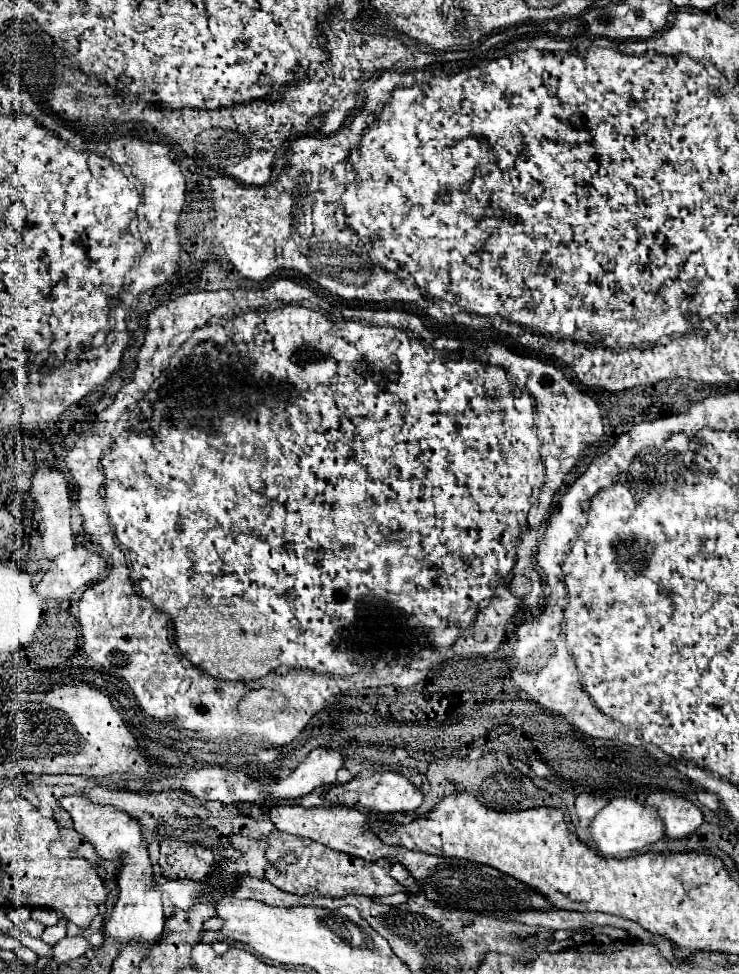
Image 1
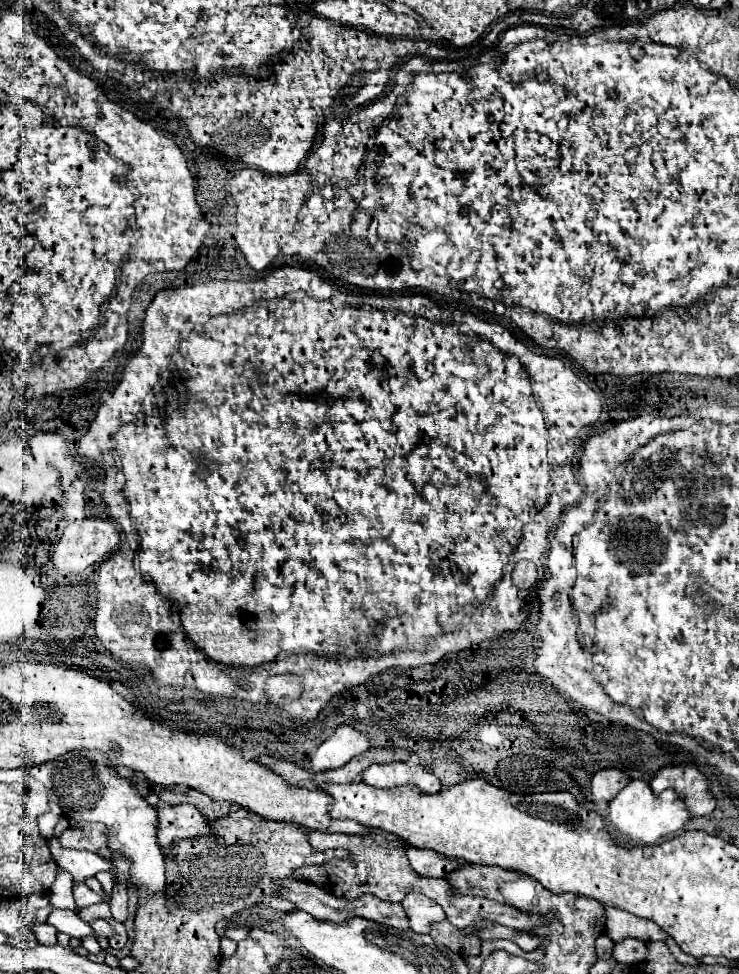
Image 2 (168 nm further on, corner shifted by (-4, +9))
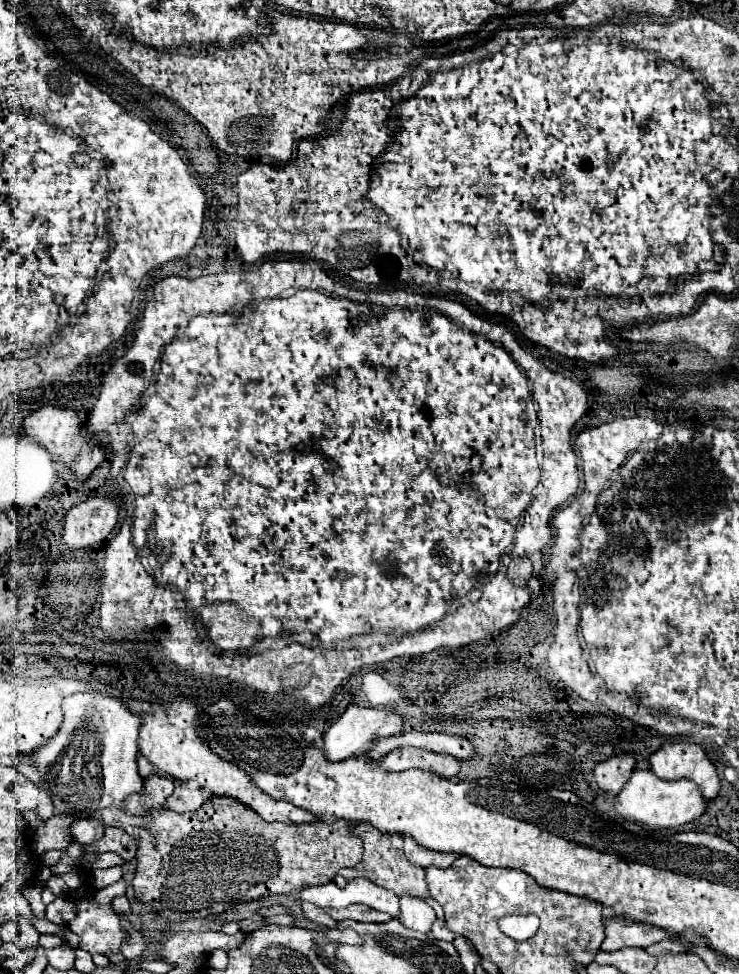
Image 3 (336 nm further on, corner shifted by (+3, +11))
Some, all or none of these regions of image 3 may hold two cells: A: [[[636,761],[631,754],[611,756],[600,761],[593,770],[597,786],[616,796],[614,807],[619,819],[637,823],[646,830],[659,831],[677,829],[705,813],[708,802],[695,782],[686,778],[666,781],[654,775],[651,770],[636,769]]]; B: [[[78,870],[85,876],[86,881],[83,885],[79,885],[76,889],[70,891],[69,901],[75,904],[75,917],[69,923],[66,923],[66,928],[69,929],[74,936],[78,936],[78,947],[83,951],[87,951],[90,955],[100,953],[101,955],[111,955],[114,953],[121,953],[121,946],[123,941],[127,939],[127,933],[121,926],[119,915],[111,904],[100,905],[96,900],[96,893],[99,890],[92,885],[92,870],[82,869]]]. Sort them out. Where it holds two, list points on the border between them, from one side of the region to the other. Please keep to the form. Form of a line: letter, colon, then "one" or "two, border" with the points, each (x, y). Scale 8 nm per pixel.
A: two, border (635, 768), (625, 782), (616, 795)
B: one

